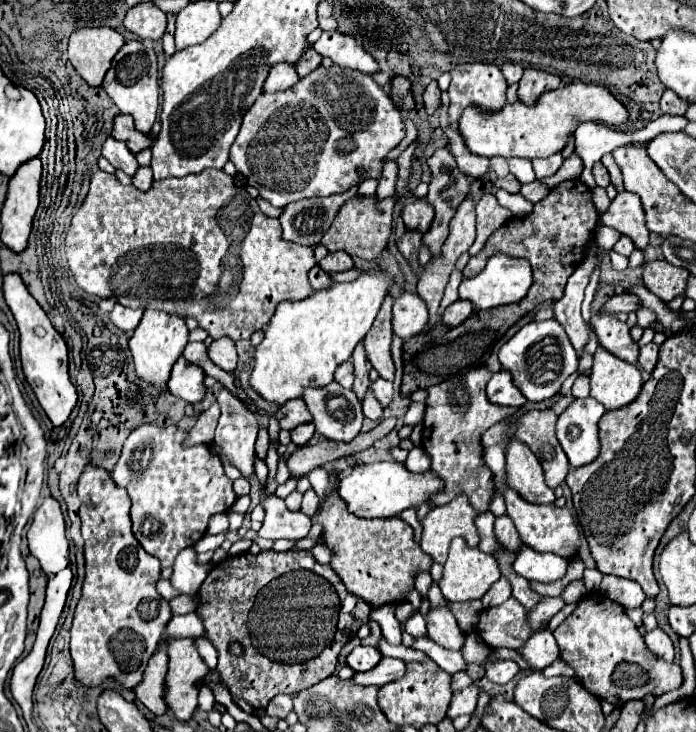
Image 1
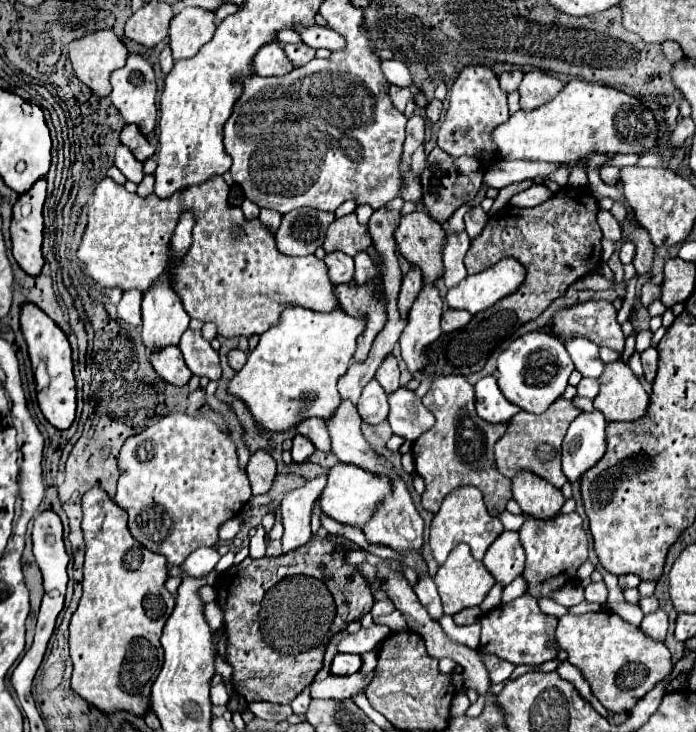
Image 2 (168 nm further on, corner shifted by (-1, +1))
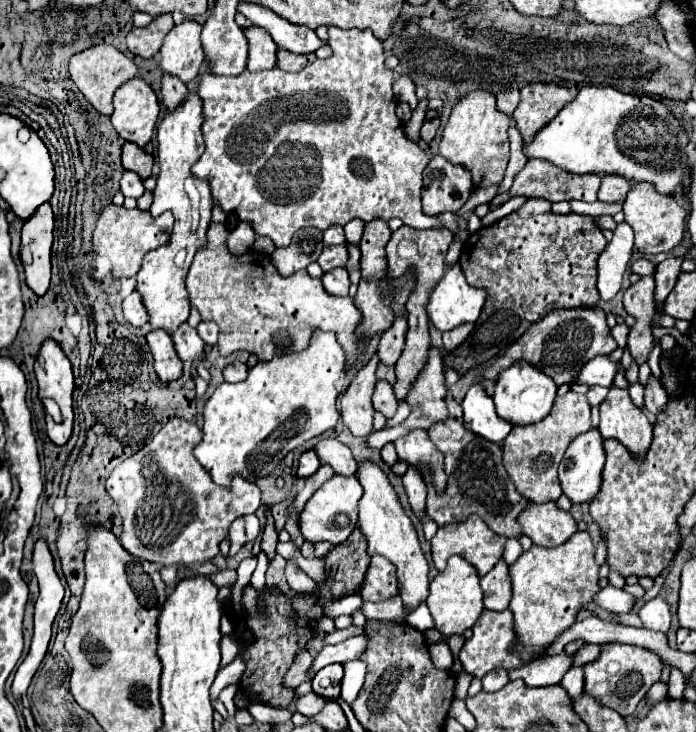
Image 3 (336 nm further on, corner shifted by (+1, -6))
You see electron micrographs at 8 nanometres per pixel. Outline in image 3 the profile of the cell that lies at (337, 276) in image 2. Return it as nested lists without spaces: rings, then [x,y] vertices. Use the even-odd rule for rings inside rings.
[[[339,267],[339,269],[333,269],[331,273],[325,273],[321,277],[323,281],[323,287],[329,295],[335,295],[335,297],[347,297],[349,293],[349,275],[347,275],[347,269]]]

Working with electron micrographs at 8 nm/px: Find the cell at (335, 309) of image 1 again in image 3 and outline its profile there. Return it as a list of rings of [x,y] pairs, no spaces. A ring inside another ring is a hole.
[[[315,331],[305,351],[275,357],[269,363],[257,363],[253,369],[249,369],[249,377],[243,383],[221,383],[205,403],[203,439],[193,449],[195,459],[207,469],[207,473],[211,473],[211,479],[221,487],[231,487],[231,479],[237,475],[247,481],[271,475],[289,451],[335,427],[335,423],[339,421],[339,411],[335,403],[339,395],[337,381],[343,373],[345,353],[335,333]]]

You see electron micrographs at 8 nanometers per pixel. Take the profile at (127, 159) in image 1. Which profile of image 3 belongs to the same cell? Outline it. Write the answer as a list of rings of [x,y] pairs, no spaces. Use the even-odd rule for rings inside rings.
[[[125,171],[123,173],[123,179],[121,179],[121,193],[125,197],[139,199],[145,193],[145,187],[143,187],[143,181],[139,179],[139,175],[135,175],[131,171]]]

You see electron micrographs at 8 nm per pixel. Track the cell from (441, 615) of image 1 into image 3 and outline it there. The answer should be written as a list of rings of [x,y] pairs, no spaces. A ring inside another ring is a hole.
[[[369,461],[363,463],[357,471],[357,477],[365,491],[359,501],[359,529],[363,529],[363,535],[367,537],[367,553],[383,555],[397,567],[399,595],[403,597],[403,603],[409,607],[409,611],[413,611],[421,601],[427,599],[429,593],[429,579],[427,579],[429,565],[421,551],[417,531],[411,519],[405,515],[401,503],[397,501],[397,495],[389,485],[387,475],[377,465]]]

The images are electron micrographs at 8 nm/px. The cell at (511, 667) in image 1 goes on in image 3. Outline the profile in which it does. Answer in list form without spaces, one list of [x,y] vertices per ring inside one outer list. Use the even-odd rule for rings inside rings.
[[[493,669],[481,681],[483,681],[483,691],[499,691],[501,687],[505,687],[509,683],[509,677],[507,677],[505,669]]]

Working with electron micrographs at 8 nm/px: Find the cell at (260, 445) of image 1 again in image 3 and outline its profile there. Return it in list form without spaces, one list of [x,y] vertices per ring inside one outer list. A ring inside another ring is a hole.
[[[267,509],[265,511],[267,515],[267,525],[265,525],[265,531],[263,531],[263,539],[261,539],[261,551],[269,557],[269,563],[273,561],[275,557],[275,545],[277,545],[277,531],[273,527],[273,517],[271,517],[271,511]]]

